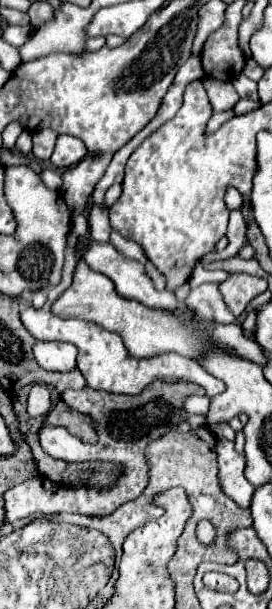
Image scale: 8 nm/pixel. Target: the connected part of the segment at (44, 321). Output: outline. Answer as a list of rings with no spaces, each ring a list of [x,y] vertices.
[[[23,307],[21,309],[21,321],[37,341],[67,341],[67,343],[73,343],[79,351],[77,353],[77,367],[83,373],[83,377],[85,377],[85,381],[91,389],[137,395],[149,383],[153,383],[155,379],[161,379],[161,381],[171,381],[171,383],[175,383],[175,381],[197,383],[207,391],[209,397],[225,391],[225,383],[215,379],[207,371],[203,371],[203,367],[193,359],[181,357],[177,353],[167,353],[167,355],[145,359],[145,361],[143,359],[131,359],[127,355],[127,349],[123,347],[123,341],[115,333],[109,333],[109,331],[101,329],[99,325],[87,323],[87,321],[81,321],[81,319],[63,321],[61,317],[53,315],[49,311],[49,307],[43,307],[43,309]]]

